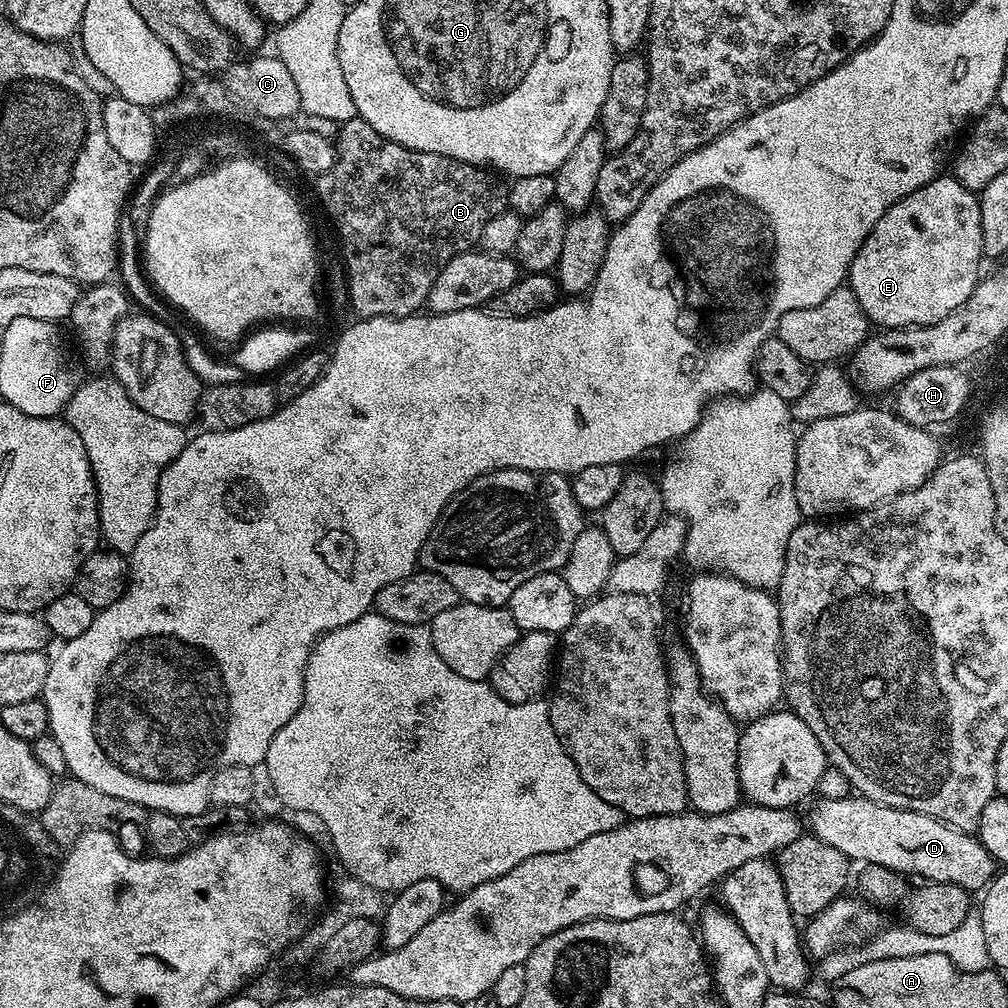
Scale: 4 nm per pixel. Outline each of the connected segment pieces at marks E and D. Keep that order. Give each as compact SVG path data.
M940 174L926 186L914 190L914 194L906 194L906 198L894 202L894 206L878 218L874 230L870 230L858 254L854 254L846 284L873 325L880 324L876 326L884 330L915 328L917 324L938 322L946 318L950 310L958 310L980 283L980 260L984 259L982 214L977 193L962 186L955 175Z
M859 794L837 800L817 799L815 803L811 835L834 846L834 850L842 850L849 861L864 860L860 862L865 865L877 864L909 877L921 876L924 882L953 884L969 890L987 889L993 879L994 861L986 846L973 833L951 828L943 820L891 808Z

